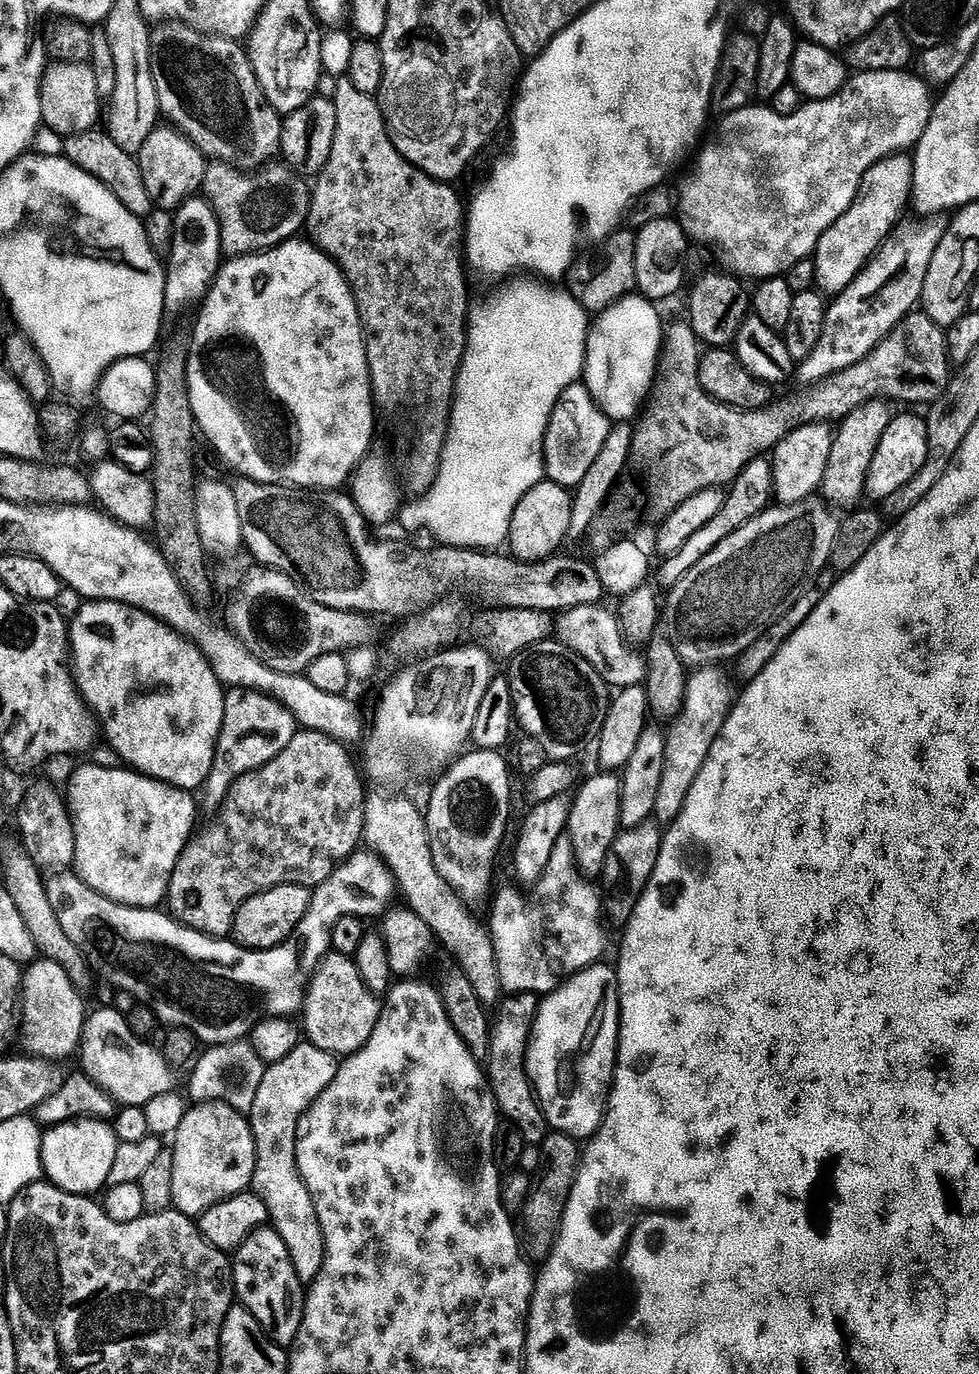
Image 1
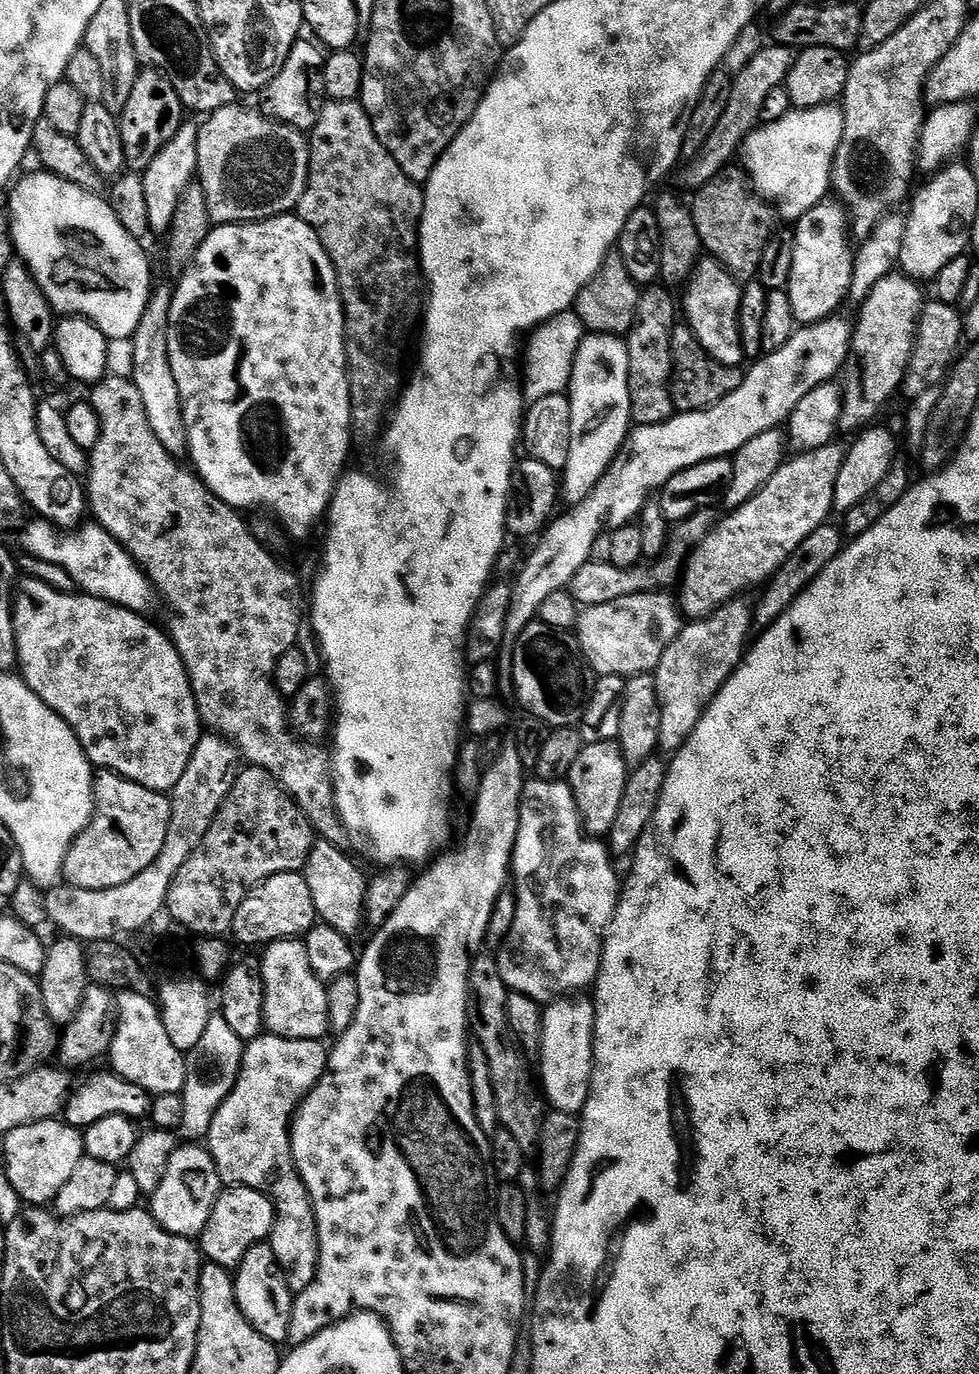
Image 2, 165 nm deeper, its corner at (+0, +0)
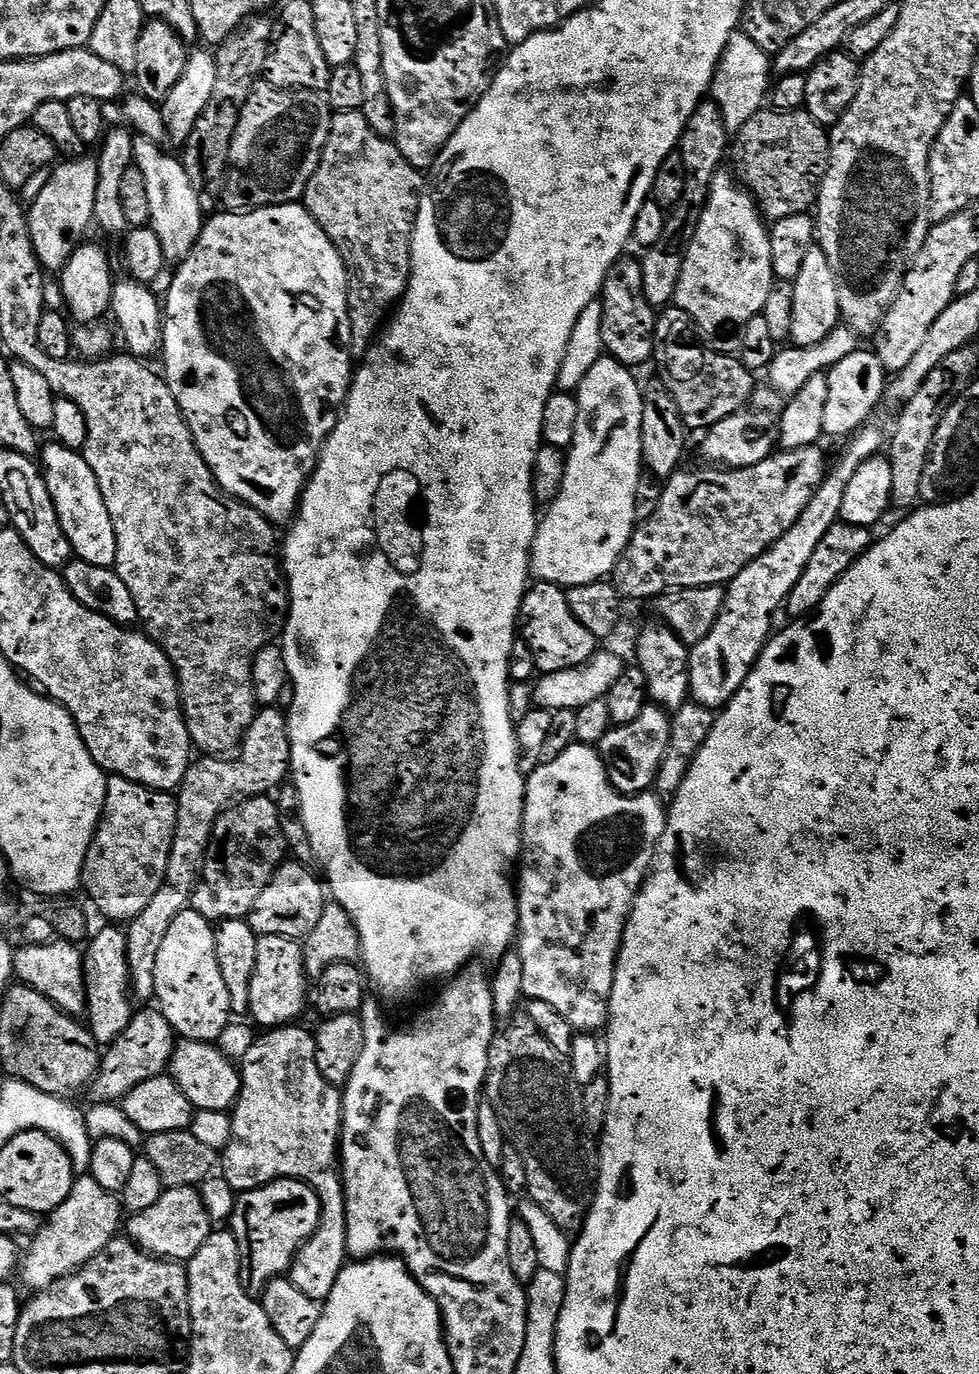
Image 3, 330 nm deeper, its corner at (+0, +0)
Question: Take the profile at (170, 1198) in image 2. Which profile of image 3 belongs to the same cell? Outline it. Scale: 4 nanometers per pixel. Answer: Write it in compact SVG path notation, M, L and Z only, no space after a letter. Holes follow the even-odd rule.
M169 1188L150 1210L142 1210L129 1215L126 1220L127 1239L141 1252L161 1260L187 1262L205 1242L214 1230L213 1221L208 1219L208 1212L196 1188Z

